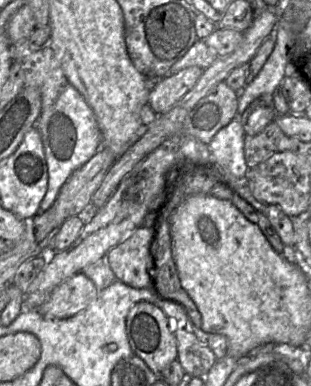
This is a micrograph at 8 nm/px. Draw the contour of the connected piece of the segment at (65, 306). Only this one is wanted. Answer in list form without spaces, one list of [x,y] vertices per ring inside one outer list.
[[[82,272],[66,279],[51,293],[38,309],[51,319],[65,319],[85,310],[96,298],[99,290]]]

